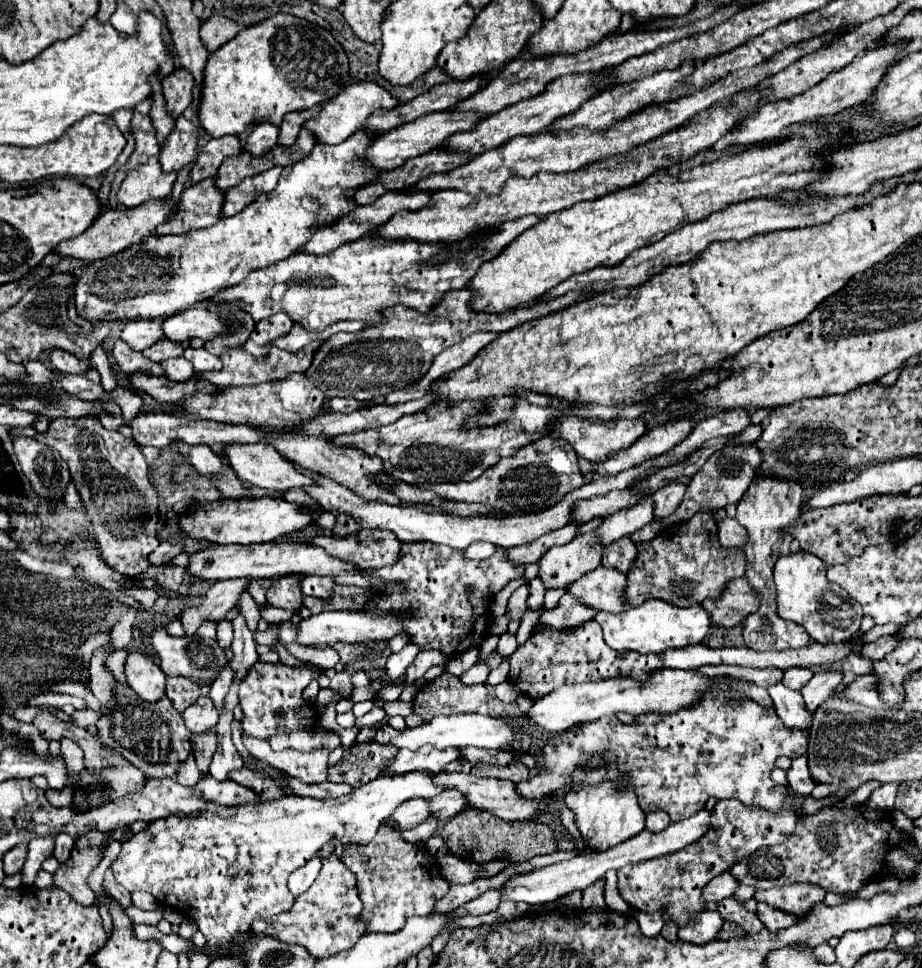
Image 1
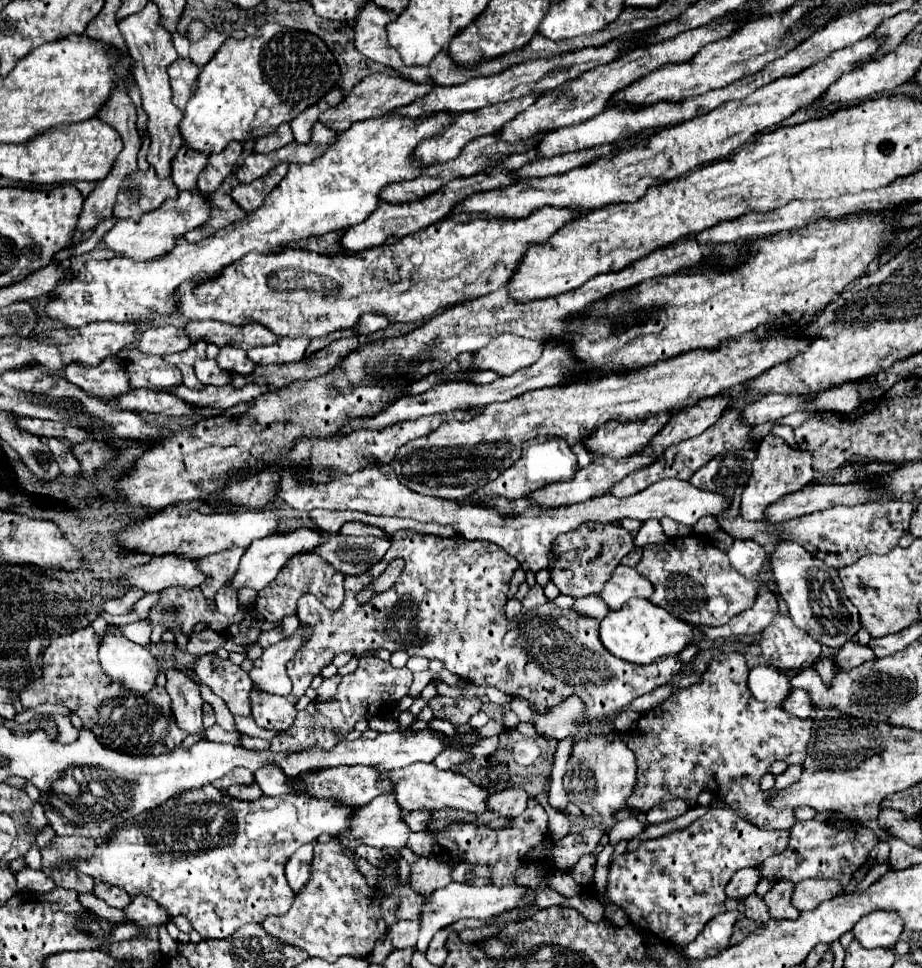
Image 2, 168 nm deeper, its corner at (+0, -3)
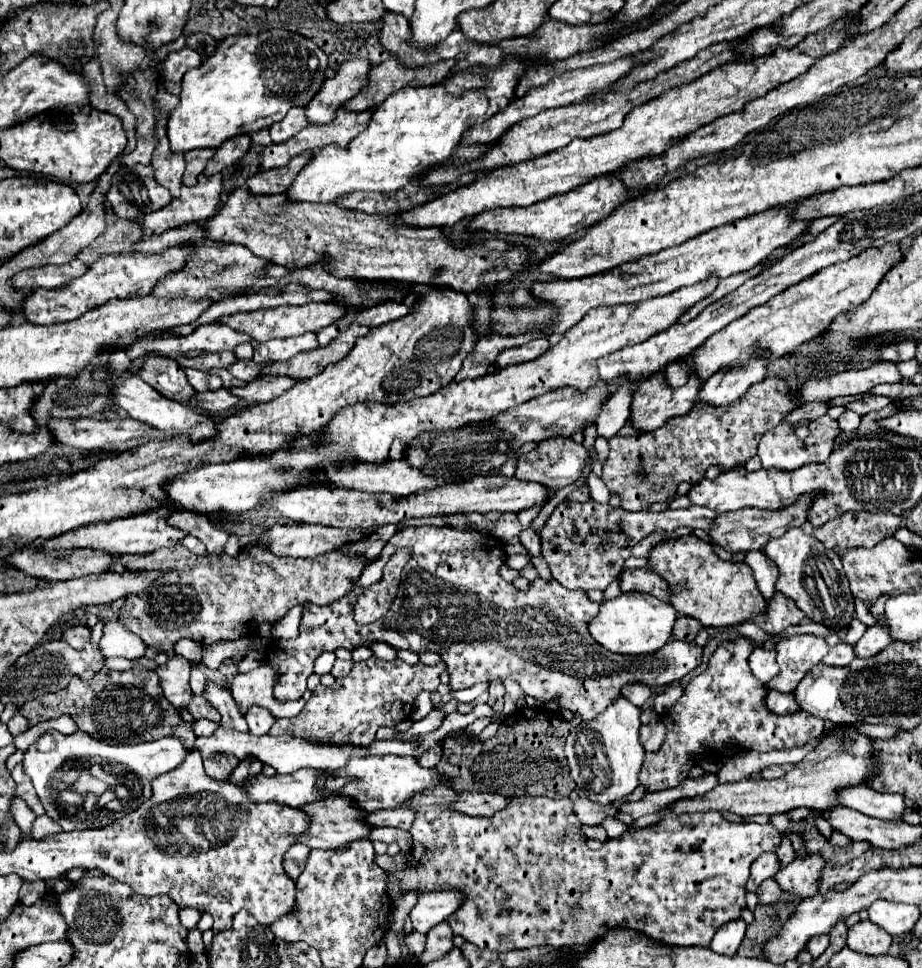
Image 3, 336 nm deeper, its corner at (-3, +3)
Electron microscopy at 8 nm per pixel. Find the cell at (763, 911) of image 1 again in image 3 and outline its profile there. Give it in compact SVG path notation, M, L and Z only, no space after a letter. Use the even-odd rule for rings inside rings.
M809 856L805 860L797 858L789 866L779 870L775 874L775 880L783 892L801 898L811 898L817 894L817 874L823 866L825 862L819 856Z

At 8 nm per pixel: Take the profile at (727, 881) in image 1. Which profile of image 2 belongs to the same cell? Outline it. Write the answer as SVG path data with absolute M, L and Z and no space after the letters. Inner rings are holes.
M744 868L734 874L734 878L726 886L726 894L730 898L746 898L756 892L756 884L760 882L760 874L756 868Z

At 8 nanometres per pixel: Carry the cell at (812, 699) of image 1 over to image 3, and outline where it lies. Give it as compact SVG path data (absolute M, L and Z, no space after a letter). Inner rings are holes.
M769 690L767 698L765 698L765 704L771 712L777 712L777 714L791 714L791 712L799 710L799 704L797 704L793 692Z

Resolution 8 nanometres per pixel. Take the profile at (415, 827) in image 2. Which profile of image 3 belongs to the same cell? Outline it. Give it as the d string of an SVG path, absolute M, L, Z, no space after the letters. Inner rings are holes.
M397 808L397 810L381 810L369 814L369 824L375 826L393 826L409 830L415 822L415 810L411 808Z

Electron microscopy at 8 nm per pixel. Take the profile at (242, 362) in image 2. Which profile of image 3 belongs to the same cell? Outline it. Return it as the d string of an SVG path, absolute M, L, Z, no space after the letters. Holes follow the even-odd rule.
M237 360L237 364L231 364L231 368L227 368L235 378L241 378L245 382L257 378L261 374L261 366L255 364L253 360Z

